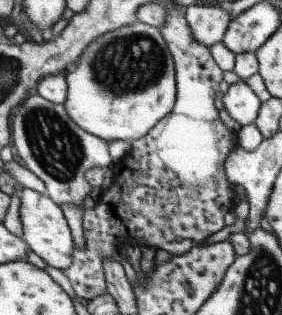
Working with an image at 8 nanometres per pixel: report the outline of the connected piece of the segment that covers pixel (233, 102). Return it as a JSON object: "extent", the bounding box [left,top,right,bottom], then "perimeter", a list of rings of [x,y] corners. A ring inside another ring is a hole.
{"extent":[221,82,261,127],"perimeter":[[[247,82],[230,86],[221,99],[230,117],[241,127],[256,123],[261,109],[261,99]]]}

